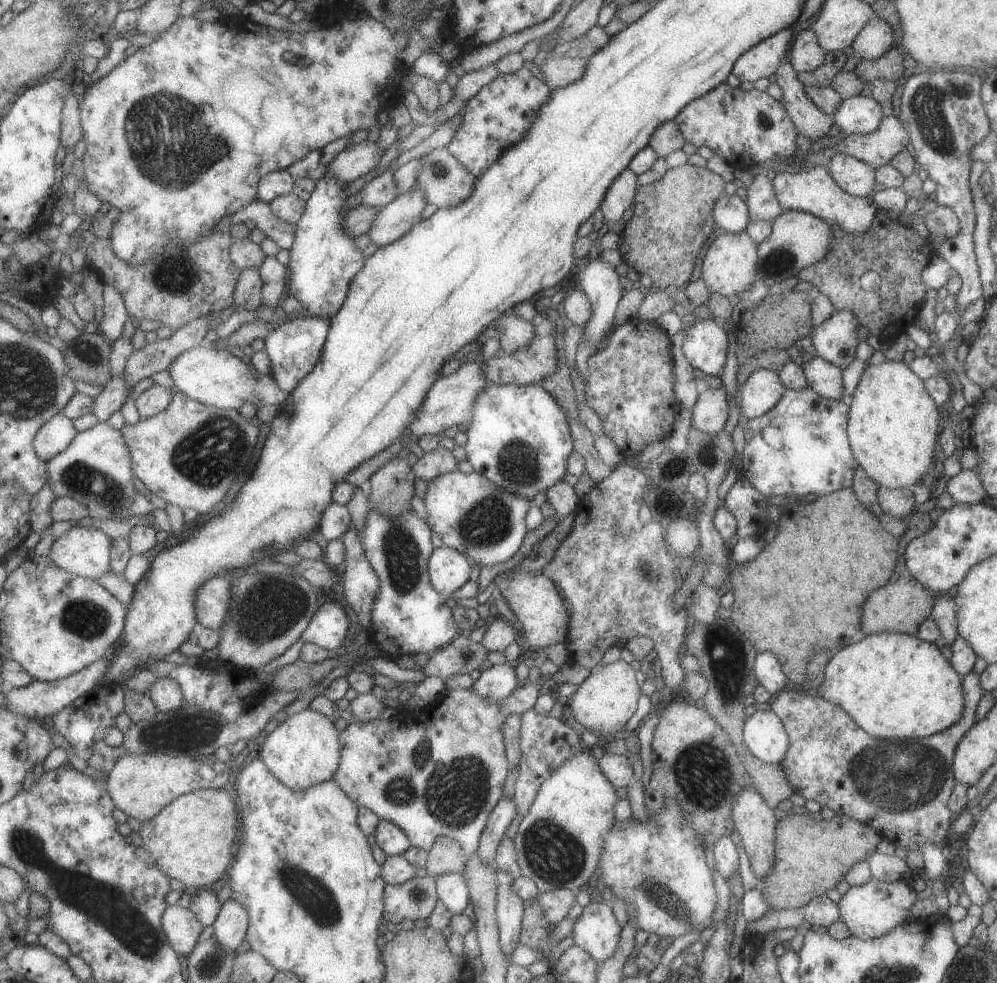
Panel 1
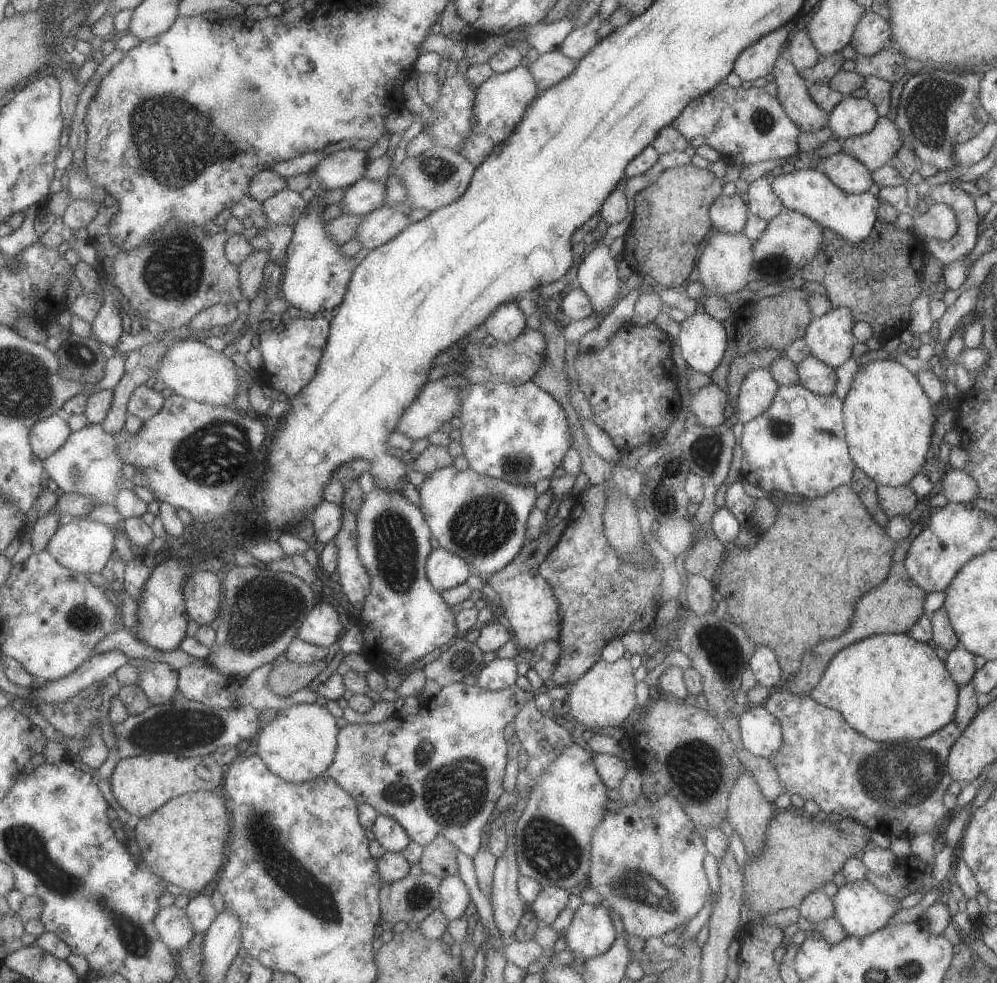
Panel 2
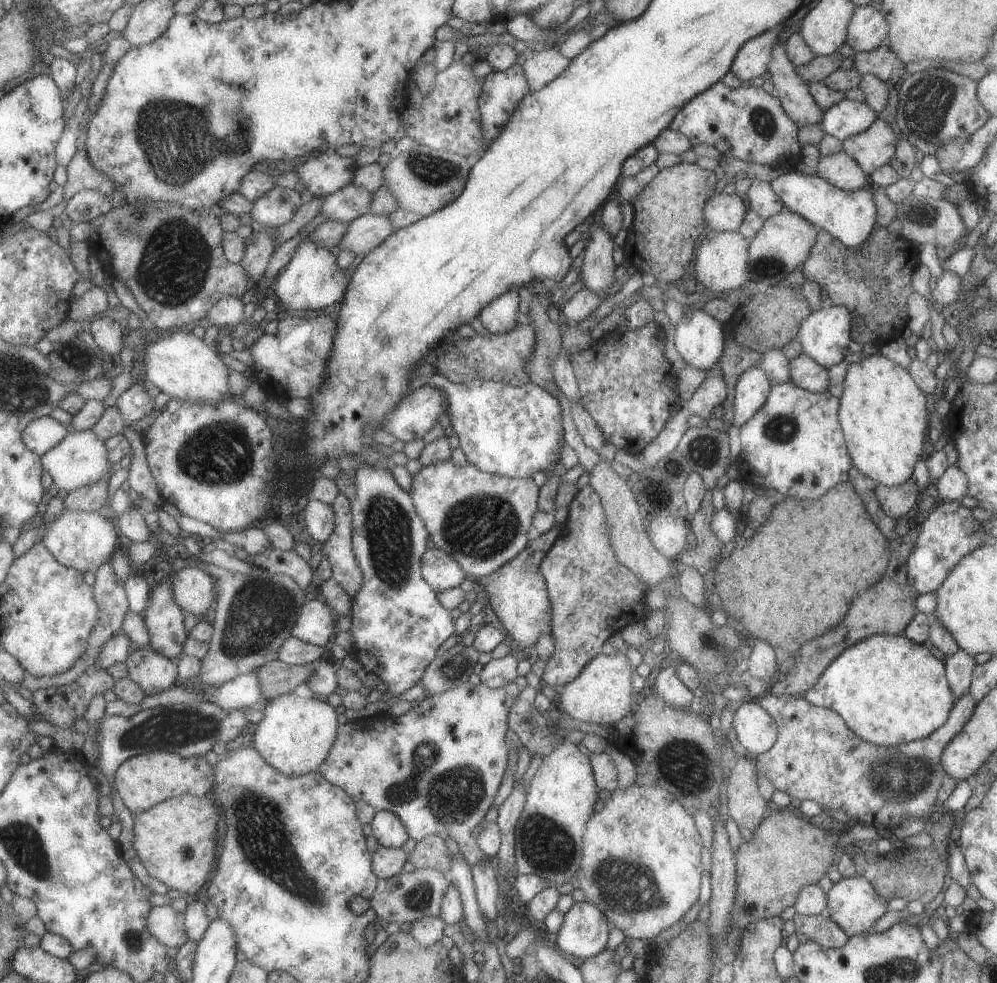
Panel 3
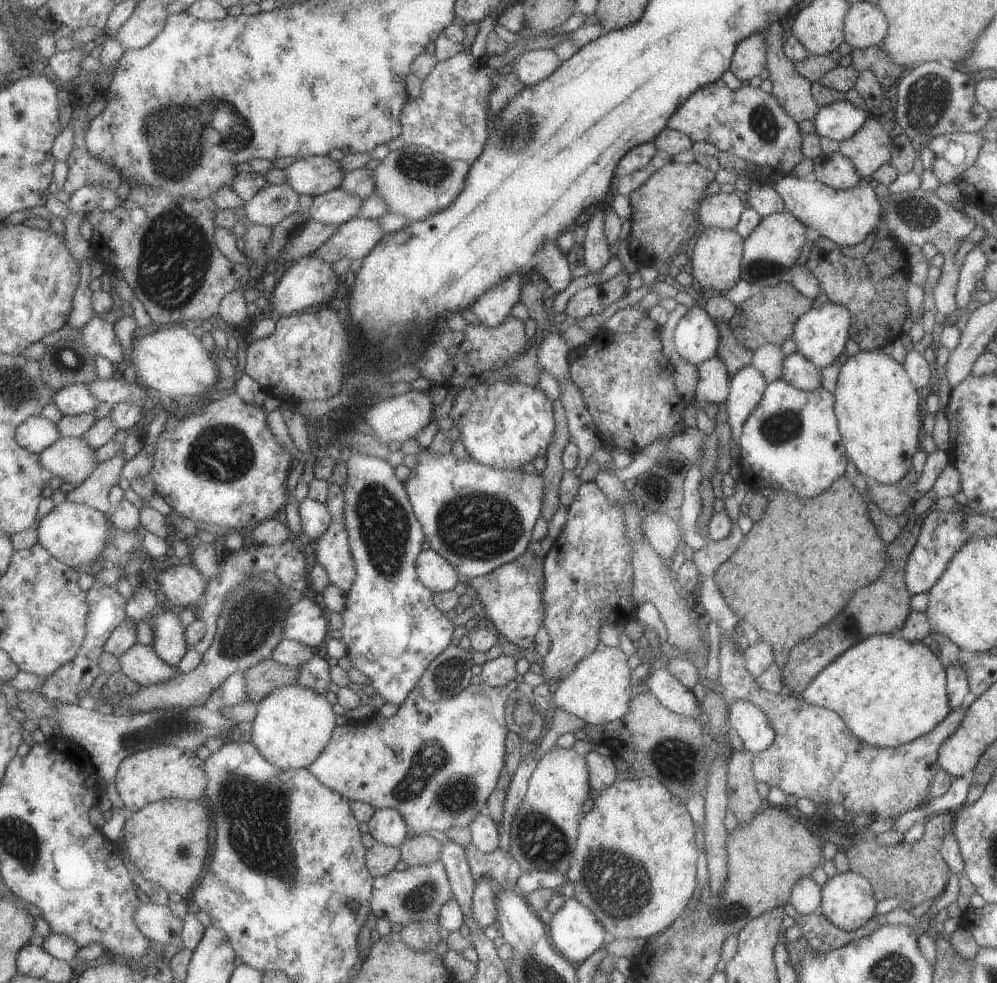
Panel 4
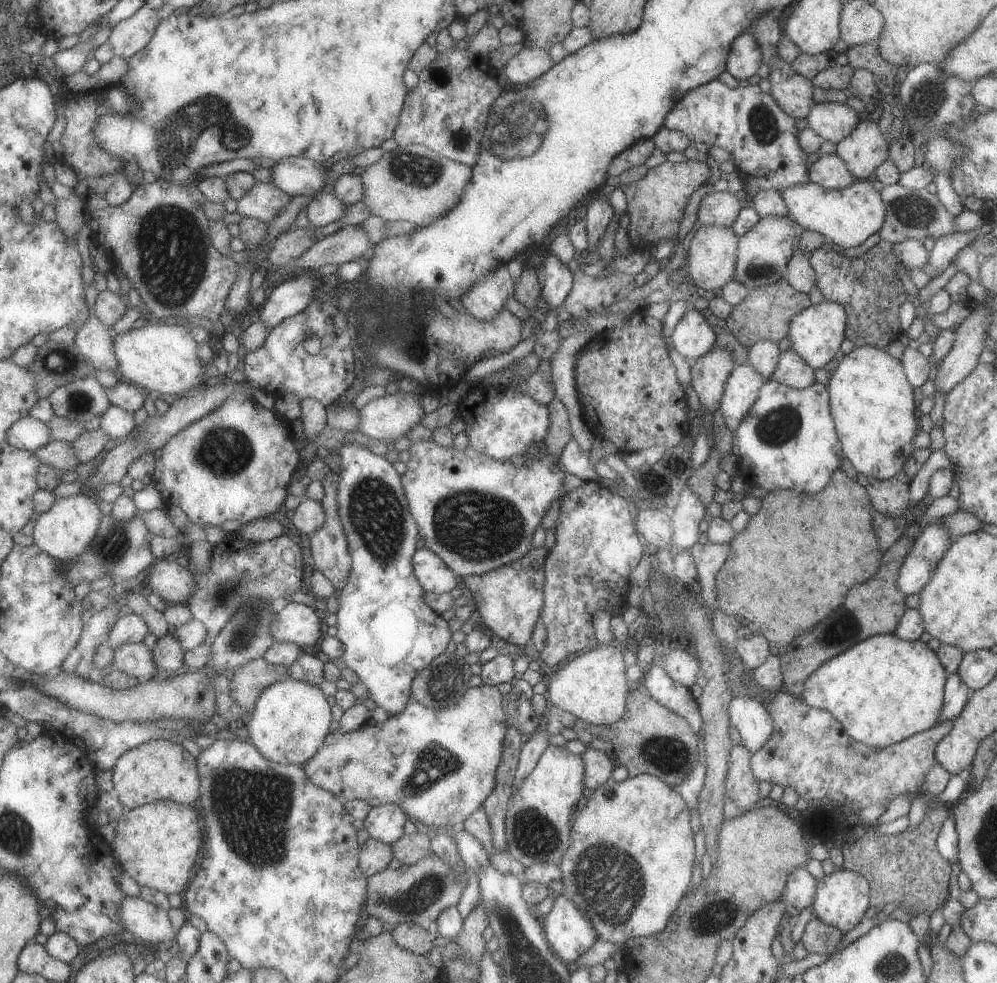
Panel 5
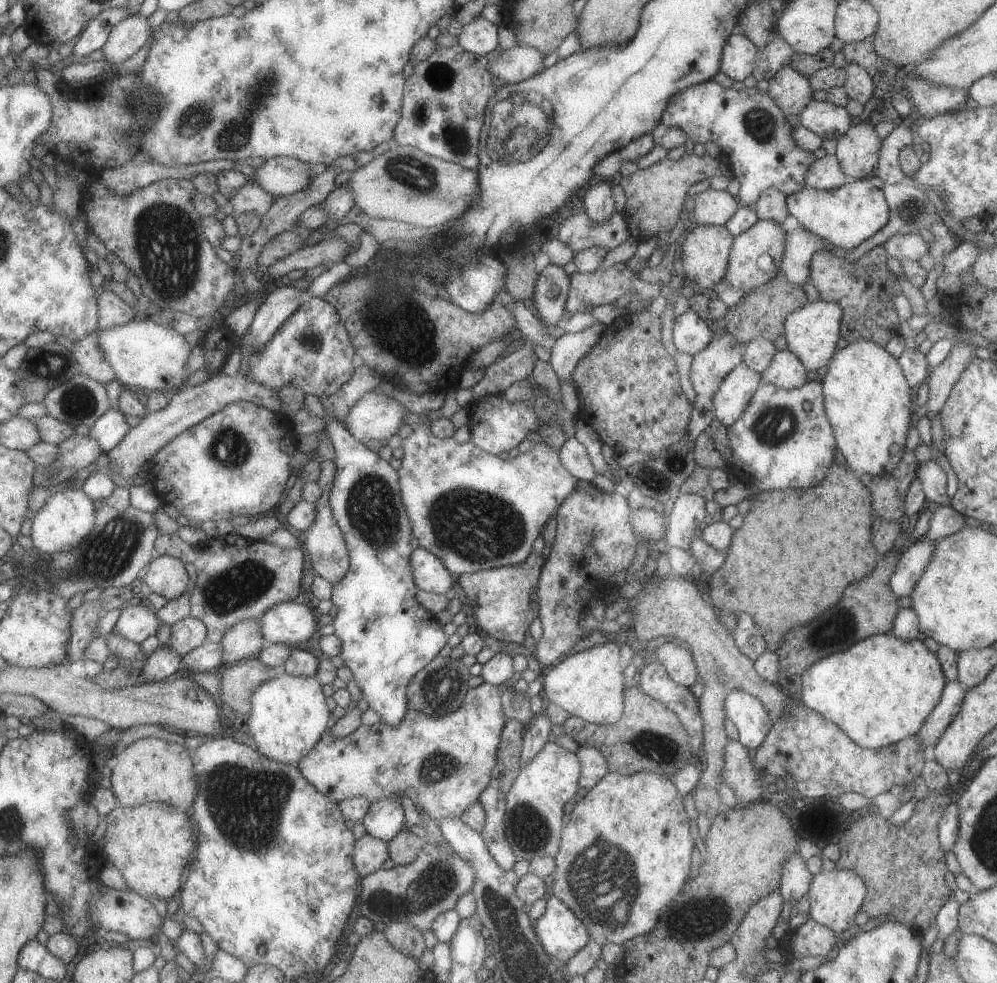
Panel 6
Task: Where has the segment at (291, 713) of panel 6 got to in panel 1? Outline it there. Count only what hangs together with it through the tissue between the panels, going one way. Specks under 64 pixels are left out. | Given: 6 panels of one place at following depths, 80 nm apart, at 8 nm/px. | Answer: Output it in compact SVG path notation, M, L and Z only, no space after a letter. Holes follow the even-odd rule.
M306 708L281 723L267 736L259 752L265 765L289 788L307 790L315 784L333 780L341 766L341 738L335 720L329 716Z

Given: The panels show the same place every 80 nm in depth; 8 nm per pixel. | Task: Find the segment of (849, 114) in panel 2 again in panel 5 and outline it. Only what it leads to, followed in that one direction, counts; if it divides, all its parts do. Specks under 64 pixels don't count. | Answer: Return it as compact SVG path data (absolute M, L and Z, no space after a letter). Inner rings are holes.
M814 103L807 113L807 128L822 140L837 144L859 122L859 116L846 103Z

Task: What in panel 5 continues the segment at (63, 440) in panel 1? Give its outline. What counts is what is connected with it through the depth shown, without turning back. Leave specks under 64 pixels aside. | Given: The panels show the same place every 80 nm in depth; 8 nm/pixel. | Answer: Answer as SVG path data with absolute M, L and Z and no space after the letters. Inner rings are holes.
M30 416L17 421L8 430L8 441L14 447L27 449L34 453L53 440L49 422L41 422L41 420Z

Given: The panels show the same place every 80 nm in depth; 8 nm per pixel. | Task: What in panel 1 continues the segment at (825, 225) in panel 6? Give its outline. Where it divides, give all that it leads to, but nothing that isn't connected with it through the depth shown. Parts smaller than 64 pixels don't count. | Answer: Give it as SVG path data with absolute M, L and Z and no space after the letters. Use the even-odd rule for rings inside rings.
M825 166L804 168L796 174L775 170L771 174L771 180L773 193L783 210L799 210L811 214L849 234L863 234L871 226L877 212L877 206L871 202L871 196L855 197L846 194L837 187Z

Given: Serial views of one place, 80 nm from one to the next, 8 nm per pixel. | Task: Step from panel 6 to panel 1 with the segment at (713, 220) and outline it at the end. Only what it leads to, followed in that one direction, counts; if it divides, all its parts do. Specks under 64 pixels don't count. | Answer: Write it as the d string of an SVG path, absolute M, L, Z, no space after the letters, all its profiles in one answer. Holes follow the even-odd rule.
M741 192L733 195L722 195L711 210L711 218L720 230L725 233L739 233L746 230L748 208Z

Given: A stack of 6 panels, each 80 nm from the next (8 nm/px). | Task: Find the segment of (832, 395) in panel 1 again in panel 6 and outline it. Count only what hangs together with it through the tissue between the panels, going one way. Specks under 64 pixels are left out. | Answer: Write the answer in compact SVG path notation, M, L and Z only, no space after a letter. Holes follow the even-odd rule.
M789 350L776 351L769 366L760 374L761 382L779 388L794 389L807 382L807 369Z

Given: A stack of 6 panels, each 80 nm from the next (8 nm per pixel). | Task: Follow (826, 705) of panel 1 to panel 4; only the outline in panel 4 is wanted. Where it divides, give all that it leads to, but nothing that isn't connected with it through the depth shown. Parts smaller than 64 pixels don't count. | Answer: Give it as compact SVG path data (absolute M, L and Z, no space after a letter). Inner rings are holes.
M733 522L726 539L706 539L703 547L689 552L689 555L701 581L696 606L700 612L707 612L710 620L715 621L720 628L717 662L720 674L716 682L723 686L729 700L743 699L760 708L774 730L773 742L752 756L755 780L768 783L770 787L775 786L785 795L791 794L796 799L809 798L814 803L837 802L845 812L851 812L854 816L865 812L872 821L876 818L896 818L908 810L924 807L929 800L930 782L940 768L937 762L939 747L957 730L973 698L972 694L967 693L966 701L951 709L927 734L896 747L876 747L854 737L841 717L832 710L807 704L801 696L787 691L770 693L763 690L744 667L735 638L731 638L732 635L736 637L735 632L741 620L724 601L712 579L718 566L733 554L742 539L741 530Z

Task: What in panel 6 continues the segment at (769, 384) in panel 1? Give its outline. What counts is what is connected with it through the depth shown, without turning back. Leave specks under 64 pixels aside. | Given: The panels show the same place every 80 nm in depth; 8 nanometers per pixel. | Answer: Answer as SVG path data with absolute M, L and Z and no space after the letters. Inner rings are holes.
M743 362L739 363L722 378L713 394L714 418L723 426L731 426L741 416L760 383L758 372L751 370Z

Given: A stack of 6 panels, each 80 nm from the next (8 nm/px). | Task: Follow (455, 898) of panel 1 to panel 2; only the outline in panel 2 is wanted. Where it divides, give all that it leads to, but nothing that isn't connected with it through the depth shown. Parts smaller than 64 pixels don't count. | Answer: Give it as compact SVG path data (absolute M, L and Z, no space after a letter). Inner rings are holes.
M458 875L441 879L439 897L438 908L449 922L469 914L472 908L468 890Z

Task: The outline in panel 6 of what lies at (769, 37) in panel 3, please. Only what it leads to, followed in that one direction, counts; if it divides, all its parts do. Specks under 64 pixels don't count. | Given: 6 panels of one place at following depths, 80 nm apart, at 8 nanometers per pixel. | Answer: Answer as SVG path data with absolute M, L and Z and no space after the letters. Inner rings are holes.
M741 32L729 35L722 46L720 72L732 81L742 81L752 74L757 47Z

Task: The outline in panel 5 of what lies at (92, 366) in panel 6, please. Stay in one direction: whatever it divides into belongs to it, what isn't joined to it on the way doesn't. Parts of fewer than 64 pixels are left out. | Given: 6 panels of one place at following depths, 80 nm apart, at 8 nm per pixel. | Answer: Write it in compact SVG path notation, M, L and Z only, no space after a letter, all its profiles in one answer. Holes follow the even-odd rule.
M93 312L87 324L81 325L75 336L80 351L93 363L95 370L109 369L118 375L120 362L116 353L113 331Z

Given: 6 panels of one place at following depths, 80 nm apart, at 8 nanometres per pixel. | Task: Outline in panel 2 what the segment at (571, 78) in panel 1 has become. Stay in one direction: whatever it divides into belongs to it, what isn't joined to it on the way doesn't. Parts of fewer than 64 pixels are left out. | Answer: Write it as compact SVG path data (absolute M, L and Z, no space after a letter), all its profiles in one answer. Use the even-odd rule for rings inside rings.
M556 49L545 54L533 55L526 65L537 90L541 92L571 74L577 66L577 60L565 57Z

